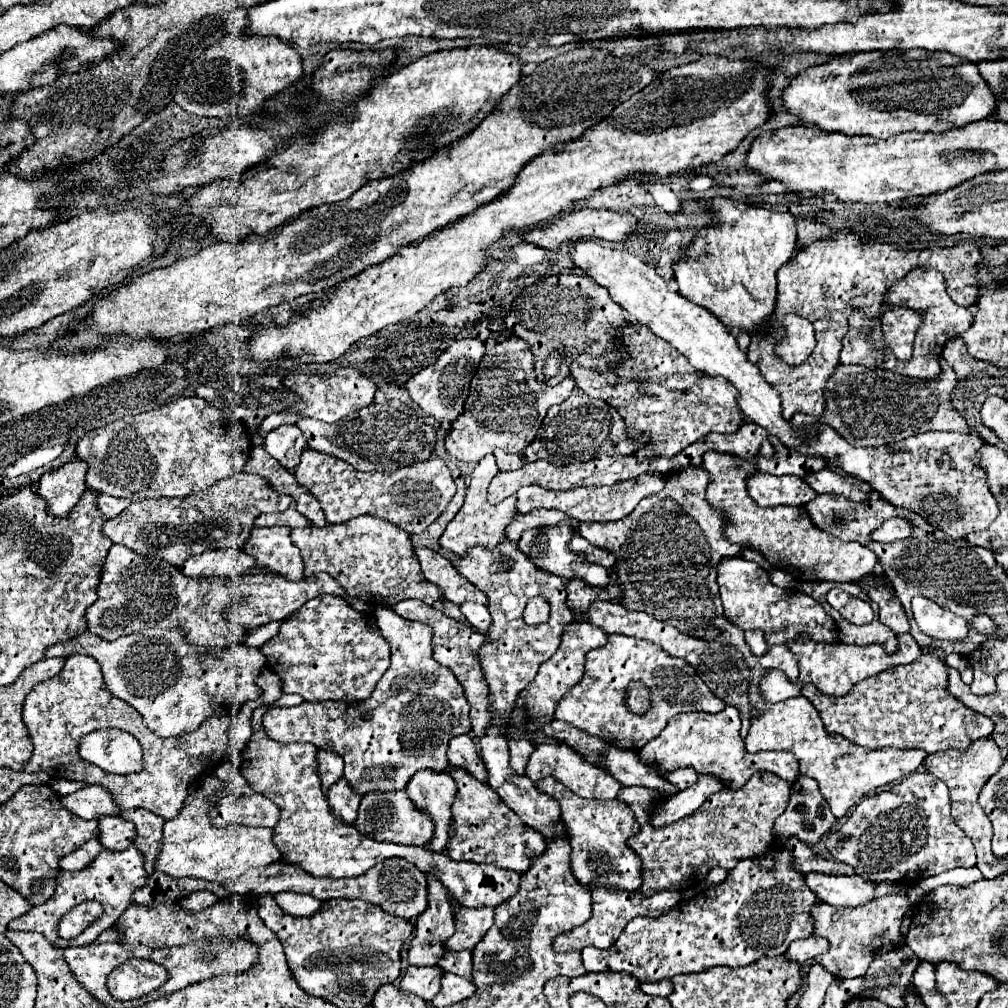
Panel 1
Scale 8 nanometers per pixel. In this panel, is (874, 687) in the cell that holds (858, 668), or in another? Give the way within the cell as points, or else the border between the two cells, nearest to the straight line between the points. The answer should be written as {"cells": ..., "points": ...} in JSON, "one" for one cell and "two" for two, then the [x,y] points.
{"cells":"two","points":[[829,695],[836,697],[847,695],[851,693],[851,690],[860,681],[878,676],[882,671],[896,668],[898,665],[906,664]]}

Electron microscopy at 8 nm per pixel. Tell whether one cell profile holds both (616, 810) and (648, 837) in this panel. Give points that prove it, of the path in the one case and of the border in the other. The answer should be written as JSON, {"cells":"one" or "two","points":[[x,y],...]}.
{"cells":"two","points":[[617,800],[622,800],[630,806],[640,828],[640,832],[630,837],[628,841],[628,845],[635,850],[642,860],[643,883],[639,891]]}

